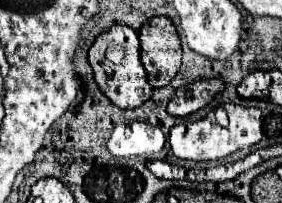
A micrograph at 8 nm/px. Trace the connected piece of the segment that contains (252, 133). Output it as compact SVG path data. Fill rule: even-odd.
M228 103L226 107L228 107L228 119L230 119L228 127L218 125L218 121L212 115L208 115L206 119L200 119L200 121L184 121L180 125L174 125L170 129L170 137L168 137L168 141L172 145L172 153L178 159L190 159L190 161L222 159L238 149L256 145L264 137L264 131L262 131L264 115L258 107L242 107L242 105L232 105L232 103Z

